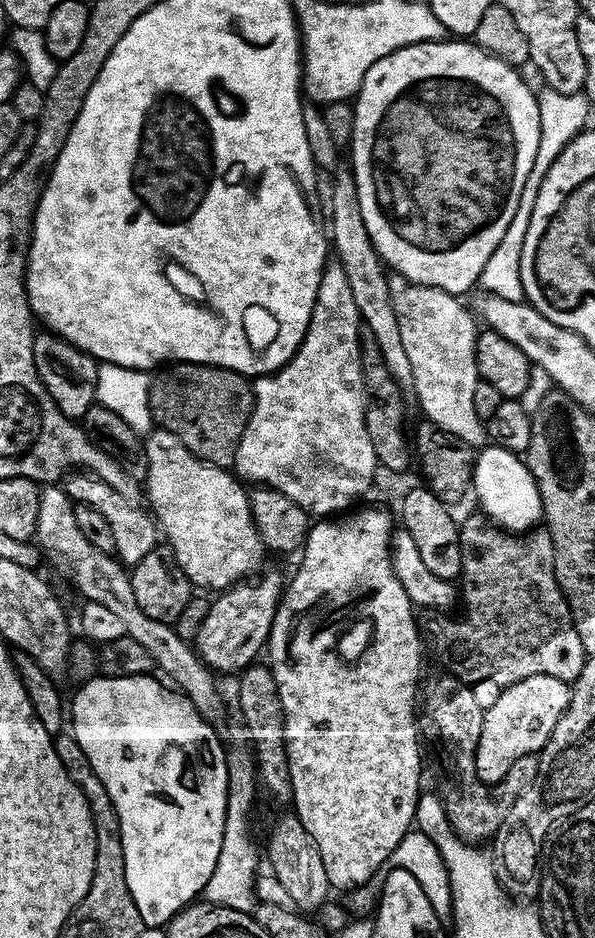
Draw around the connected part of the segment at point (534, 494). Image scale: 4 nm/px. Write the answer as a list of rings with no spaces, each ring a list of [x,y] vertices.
[[[485,446],[479,449],[474,460],[471,487],[480,499],[484,516],[491,518],[503,531],[523,534],[542,516],[540,491],[530,474],[527,463],[517,453],[504,448]]]

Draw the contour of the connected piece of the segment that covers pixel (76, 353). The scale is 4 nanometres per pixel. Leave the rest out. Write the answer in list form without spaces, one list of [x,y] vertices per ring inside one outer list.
[[[47,330],[37,331],[33,335],[32,349],[38,378],[42,382],[42,386],[46,386],[57,410],[67,420],[83,421],[86,410],[90,410],[90,406],[97,403],[96,387],[98,386],[100,364],[93,356],[88,355],[81,348],[73,346],[69,340],[63,340],[56,333]]]

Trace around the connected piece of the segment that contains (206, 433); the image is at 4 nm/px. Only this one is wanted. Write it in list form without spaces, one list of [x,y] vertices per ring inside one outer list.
[[[187,362],[173,363],[157,371],[155,375],[151,377],[148,385],[148,401],[153,421],[163,431],[174,434],[180,439],[186,446],[186,450],[194,453],[199,460],[204,460],[207,464],[213,464],[219,468],[231,469],[254,403],[249,377],[243,376],[241,372],[235,372],[233,368],[219,368],[217,364]]]

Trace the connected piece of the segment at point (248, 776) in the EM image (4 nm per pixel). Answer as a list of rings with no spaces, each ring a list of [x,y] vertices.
[[[240,752],[231,753],[228,756],[228,805],[222,834],[222,850],[218,854],[214,874],[210,874],[202,893],[203,899],[208,899],[209,905],[251,913],[258,903],[258,897],[256,897],[256,844],[252,841],[252,824],[248,821],[252,816],[252,803],[256,800],[256,788],[258,789],[258,768],[253,757],[251,755],[243,756]]]

